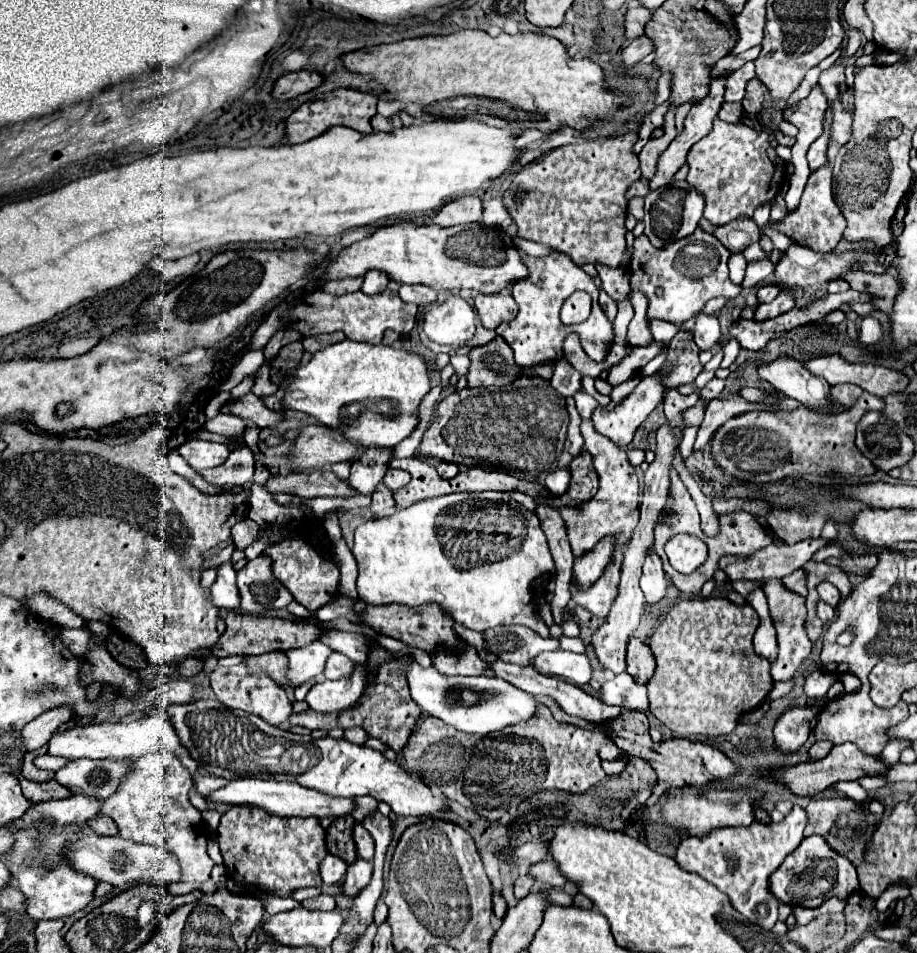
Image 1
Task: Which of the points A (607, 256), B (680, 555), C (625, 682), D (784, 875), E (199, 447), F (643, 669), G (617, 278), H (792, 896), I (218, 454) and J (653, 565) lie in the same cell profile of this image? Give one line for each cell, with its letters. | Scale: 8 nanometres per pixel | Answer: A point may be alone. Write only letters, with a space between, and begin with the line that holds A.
A
B
C
D H
E I
F
G
J

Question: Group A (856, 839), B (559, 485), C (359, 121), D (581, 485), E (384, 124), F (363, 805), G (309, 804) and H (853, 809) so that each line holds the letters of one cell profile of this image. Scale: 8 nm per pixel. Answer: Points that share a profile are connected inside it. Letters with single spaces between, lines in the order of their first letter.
A H
B
C
D
E
F
G

